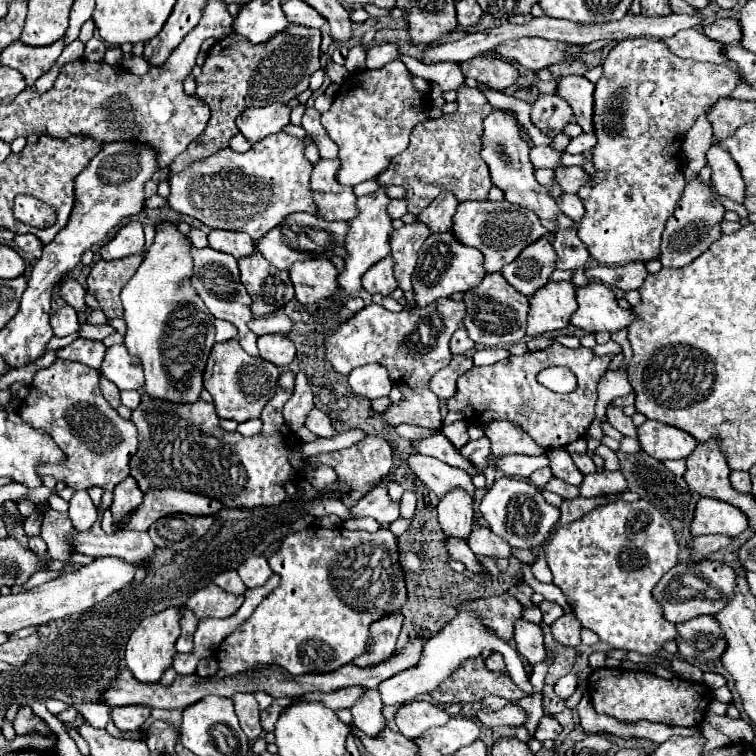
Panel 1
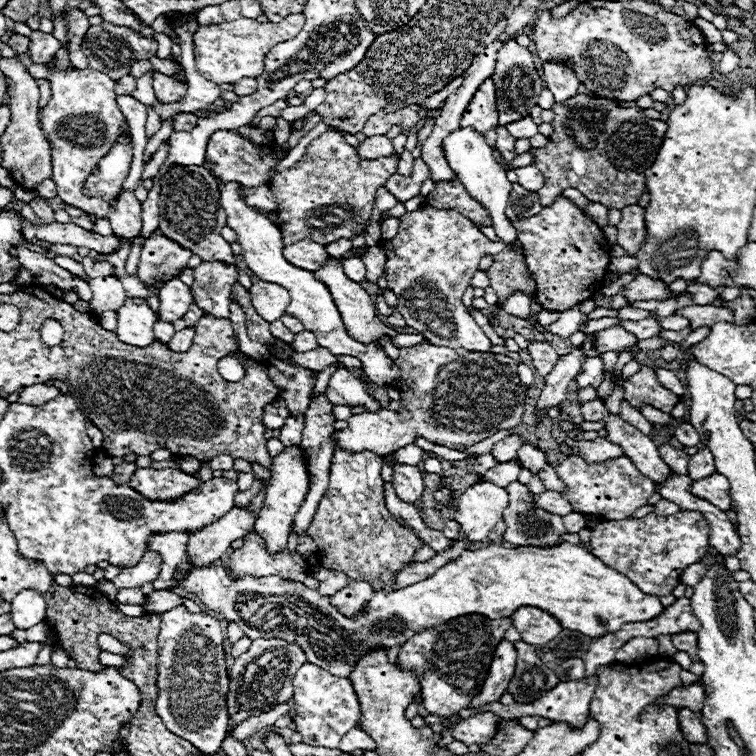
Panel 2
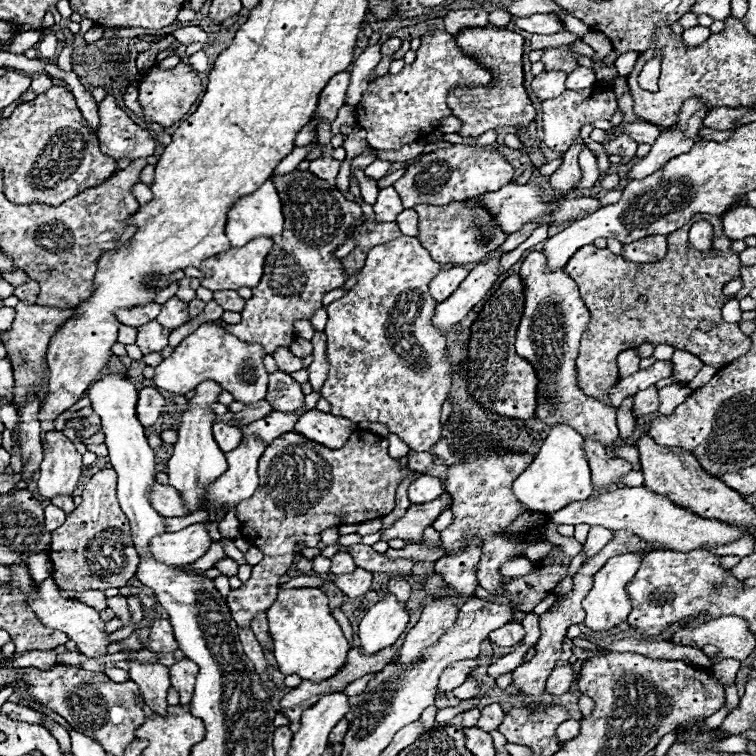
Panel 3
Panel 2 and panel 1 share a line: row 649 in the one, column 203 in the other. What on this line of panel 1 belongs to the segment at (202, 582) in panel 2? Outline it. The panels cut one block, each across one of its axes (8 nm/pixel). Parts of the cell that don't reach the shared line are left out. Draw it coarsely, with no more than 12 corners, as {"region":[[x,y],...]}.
{"region":[[160,222],[122,290],[142,392],[192,404],[214,316],[192,240]]}

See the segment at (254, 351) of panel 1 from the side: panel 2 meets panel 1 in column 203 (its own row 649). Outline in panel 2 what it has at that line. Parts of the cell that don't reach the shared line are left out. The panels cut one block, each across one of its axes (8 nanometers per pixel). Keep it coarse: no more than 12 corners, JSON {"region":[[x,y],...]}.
{"region":[[252,642],[228,668],[234,726],[292,700],[306,654]]}

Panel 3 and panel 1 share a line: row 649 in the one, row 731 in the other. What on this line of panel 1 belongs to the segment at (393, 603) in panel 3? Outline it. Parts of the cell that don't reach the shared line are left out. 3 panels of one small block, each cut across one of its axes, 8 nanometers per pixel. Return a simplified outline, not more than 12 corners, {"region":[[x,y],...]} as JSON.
{"region":[[366,690],[350,708],[352,724],[366,736],[386,730],[380,692]]}

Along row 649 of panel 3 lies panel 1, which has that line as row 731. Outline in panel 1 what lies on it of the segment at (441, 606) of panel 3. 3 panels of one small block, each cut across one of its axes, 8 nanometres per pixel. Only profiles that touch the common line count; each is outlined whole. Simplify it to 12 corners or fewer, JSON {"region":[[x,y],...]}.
{"region":[[414,700],[394,720],[406,738],[444,726],[450,716],[436,704]]}

